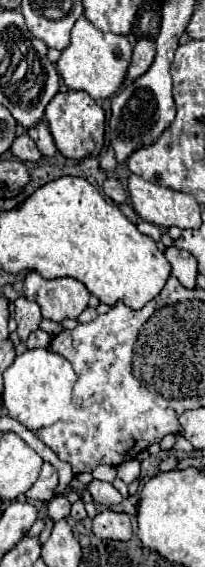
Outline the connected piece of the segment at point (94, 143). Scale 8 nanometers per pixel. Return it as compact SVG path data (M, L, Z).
M85 91L57 93L45 109L45 119L63 157L85 159L99 155L105 141L105 111Z

